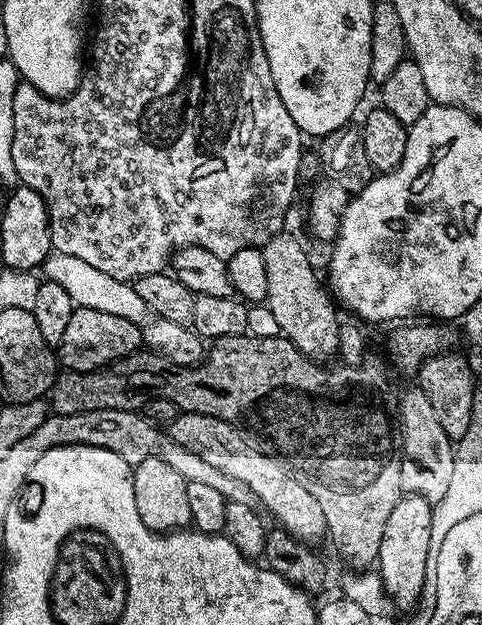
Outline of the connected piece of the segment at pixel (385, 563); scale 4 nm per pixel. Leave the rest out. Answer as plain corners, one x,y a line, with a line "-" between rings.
404,494
392,509
388,522
384,522
384,538
380,538
380,554
376,561
376,571
386,591
386,599
398,608
413,609
422,596
424,574
430,559
428,546
432,538
431,501

